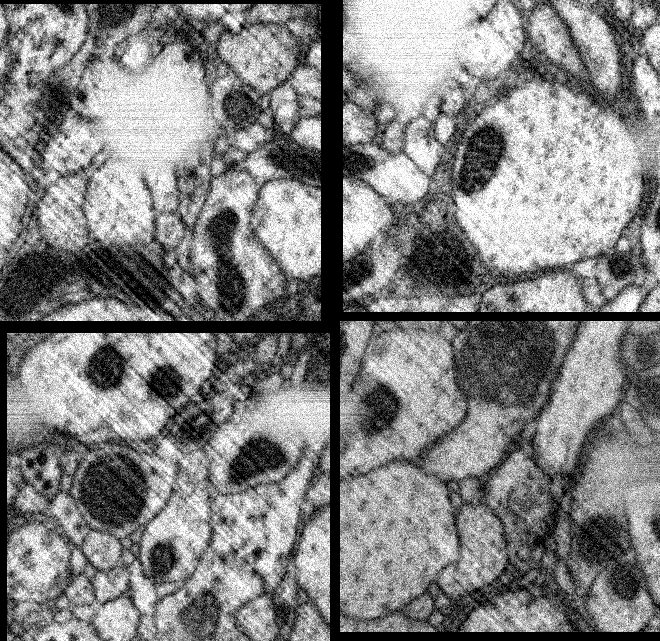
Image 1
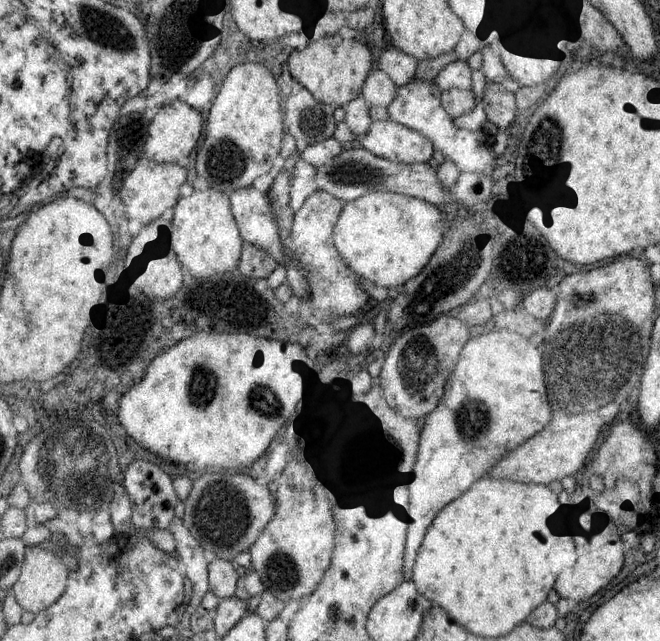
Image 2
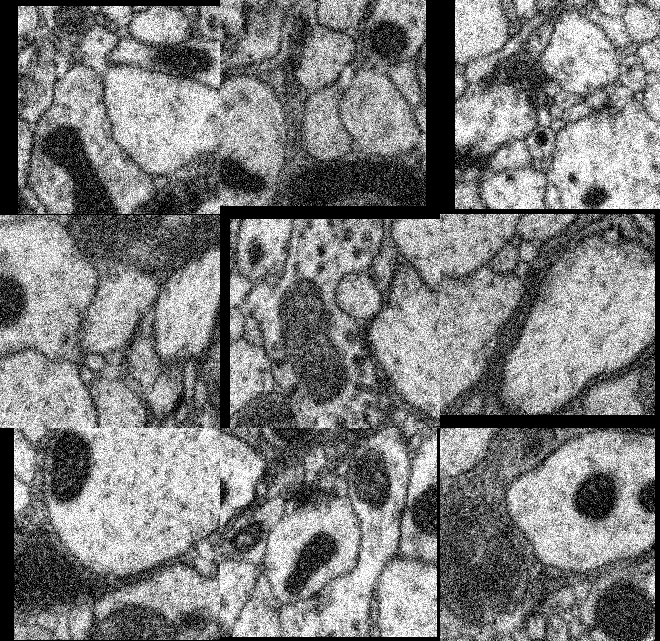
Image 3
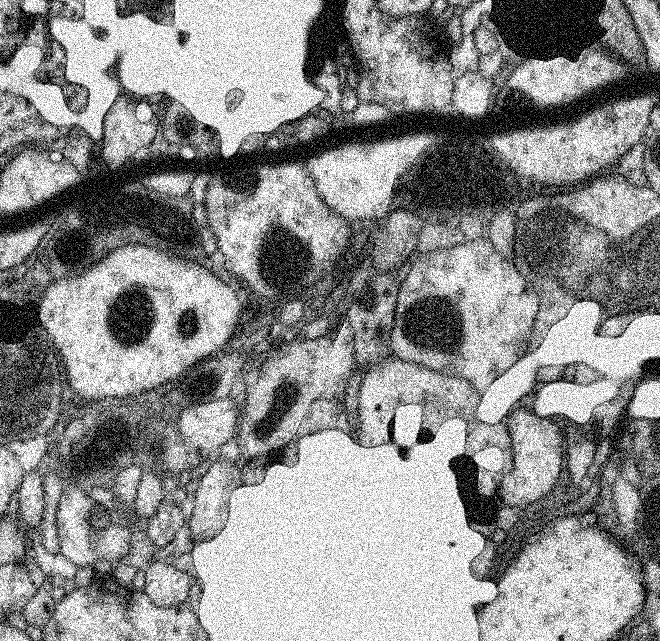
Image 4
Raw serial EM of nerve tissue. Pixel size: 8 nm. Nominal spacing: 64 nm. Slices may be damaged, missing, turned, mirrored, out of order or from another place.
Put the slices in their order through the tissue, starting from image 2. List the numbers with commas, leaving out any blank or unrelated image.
2, 1, 3, 4

